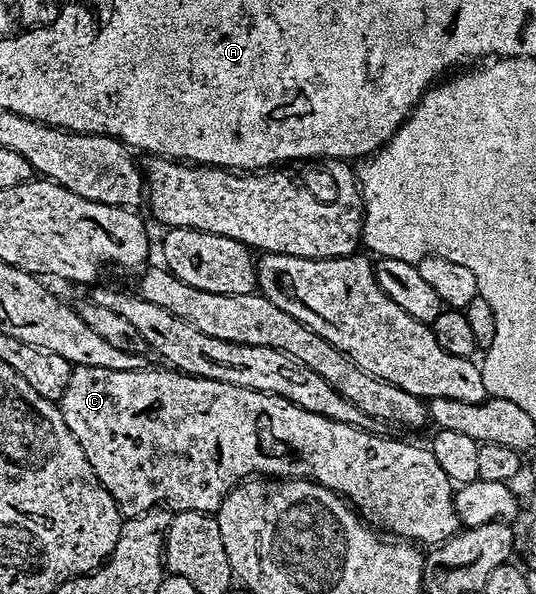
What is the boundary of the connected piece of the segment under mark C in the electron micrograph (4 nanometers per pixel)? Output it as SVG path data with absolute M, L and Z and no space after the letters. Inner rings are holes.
M74 366L70 370L68 384L64 386L61 397L57 401L57 406L62 411L62 417L68 430L72 430L76 442L80 442L80 450L84 450L96 478L100 478L100 482L112 494L112 498L118 504L118 513L123 518L145 516L159 506L171 513L208 512L214 514L217 513L223 498L231 489L237 487L243 480L253 477L255 474L261 474L266 478L315 480L320 486L337 492L343 500L353 505L367 525L378 530L387 528L388 531L398 535L395 537L406 542L423 540L424 543L428 544L427 546L438 546L459 531L460 521L458 515L454 513L455 489L452 487L448 474L444 474L444 470L440 470L440 462L436 462L429 447L422 445L421 448L418 444L409 444L408 441L397 440L394 436L377 436L374 432L365 432L367 430L365 427L345 424L327 416L314 414L312 410L304 410L300 406L288 402L288 398L277 396L271 392L252 390L203 376L187 376L184 372L171 370L166 366L161 367L143 366L136 370L104 370L96 366Z

